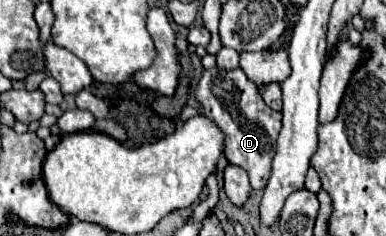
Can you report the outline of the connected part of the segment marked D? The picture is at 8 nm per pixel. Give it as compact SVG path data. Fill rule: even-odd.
M206 69L198 81L194 95L200 103L202 115L210 117L210 121L222 129L226 137L224 153L228 161L232 165L240 165L248 173L252 189L264 189L270 177L270 163L274 157L282 115L264 103L256 85L246 77L246 73L242 73L242 69Z

